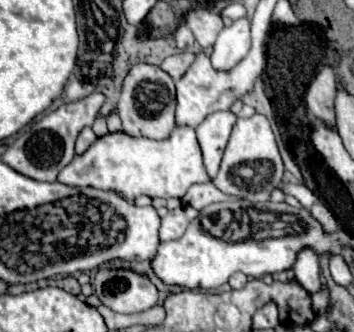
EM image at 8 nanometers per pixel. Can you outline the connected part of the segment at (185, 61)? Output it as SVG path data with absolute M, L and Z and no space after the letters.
M180 52L180 54L176 54L176 56L166 58L160 68L162 68L166 74L170 74L172 80L180 80L180 78L186 74L186 70L188 70L188 66L190 66L192 62L194 62L194 54L192 54L192 52Z

